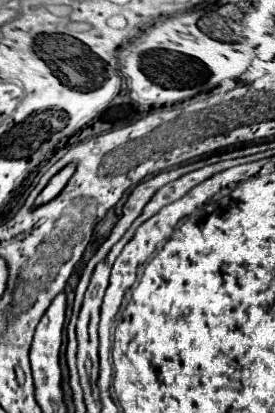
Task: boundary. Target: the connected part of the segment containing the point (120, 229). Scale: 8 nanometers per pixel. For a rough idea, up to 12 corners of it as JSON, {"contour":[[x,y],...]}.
{"contour":[[192,163],[142,181],[124,203],[124,215],[88,261],[80,279],[90,279],[98,261],[120,241],[162,185],[192,171]]}

